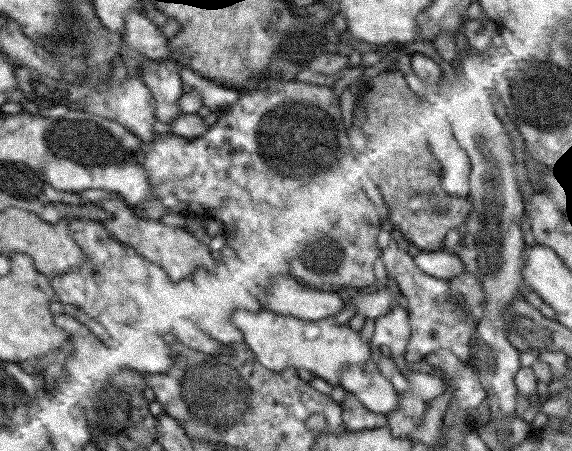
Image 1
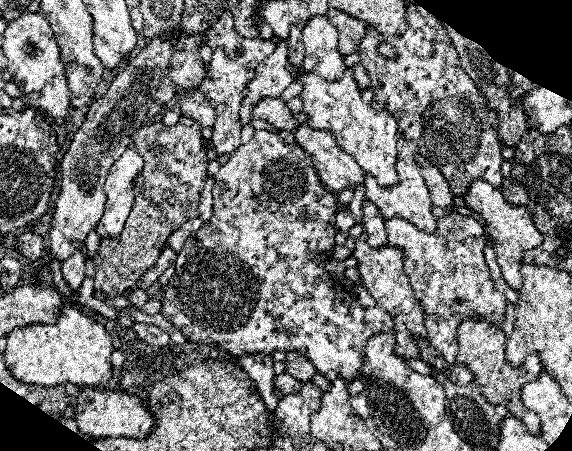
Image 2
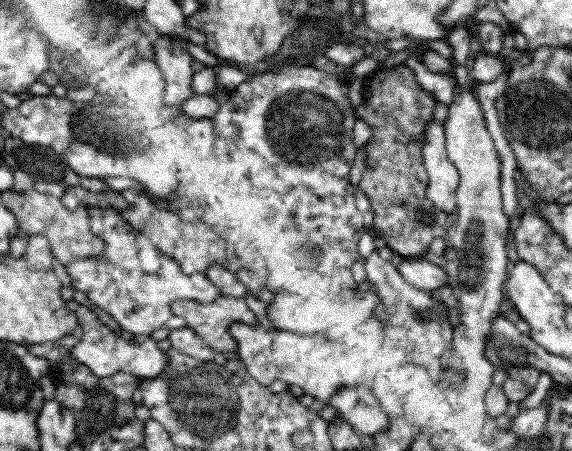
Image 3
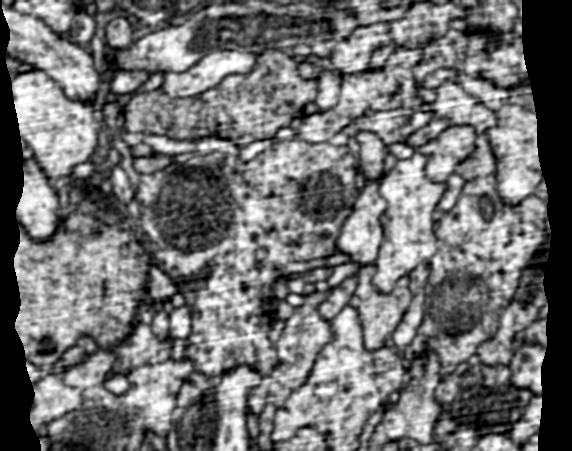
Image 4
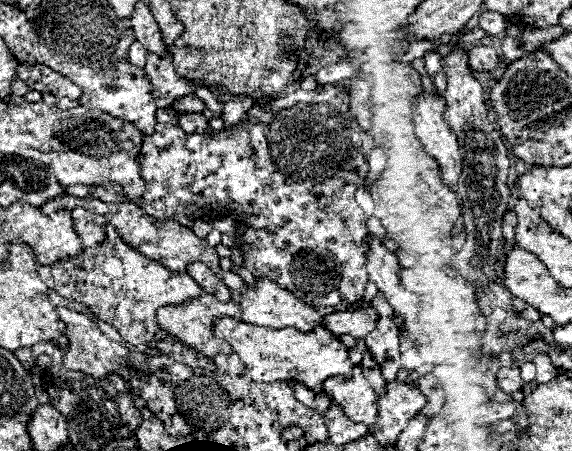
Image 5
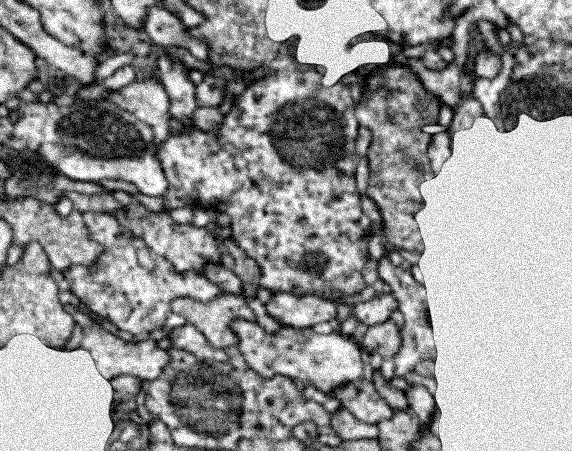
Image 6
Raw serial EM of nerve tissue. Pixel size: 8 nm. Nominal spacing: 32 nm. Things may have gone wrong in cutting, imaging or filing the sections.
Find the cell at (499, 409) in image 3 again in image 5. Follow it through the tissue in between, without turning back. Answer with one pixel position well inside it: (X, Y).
(509, 379)

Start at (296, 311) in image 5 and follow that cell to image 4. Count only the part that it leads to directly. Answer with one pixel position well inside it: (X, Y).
(361, 235)

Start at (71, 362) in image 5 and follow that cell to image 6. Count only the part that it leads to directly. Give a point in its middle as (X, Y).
(106, 356)

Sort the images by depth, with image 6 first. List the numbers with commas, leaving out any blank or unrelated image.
6, 3, 1, 2, 4, 5

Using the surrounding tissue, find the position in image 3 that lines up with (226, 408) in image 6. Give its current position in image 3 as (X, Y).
(224, 413)

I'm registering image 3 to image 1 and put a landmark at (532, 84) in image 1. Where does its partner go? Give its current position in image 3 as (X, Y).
(527, 102)

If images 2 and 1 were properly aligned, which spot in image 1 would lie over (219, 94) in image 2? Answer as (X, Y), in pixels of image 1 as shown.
(424, 287)

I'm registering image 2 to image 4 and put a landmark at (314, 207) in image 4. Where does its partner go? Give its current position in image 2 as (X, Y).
(288, 192)

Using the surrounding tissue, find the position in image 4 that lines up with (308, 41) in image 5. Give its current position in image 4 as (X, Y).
(93, 214)

